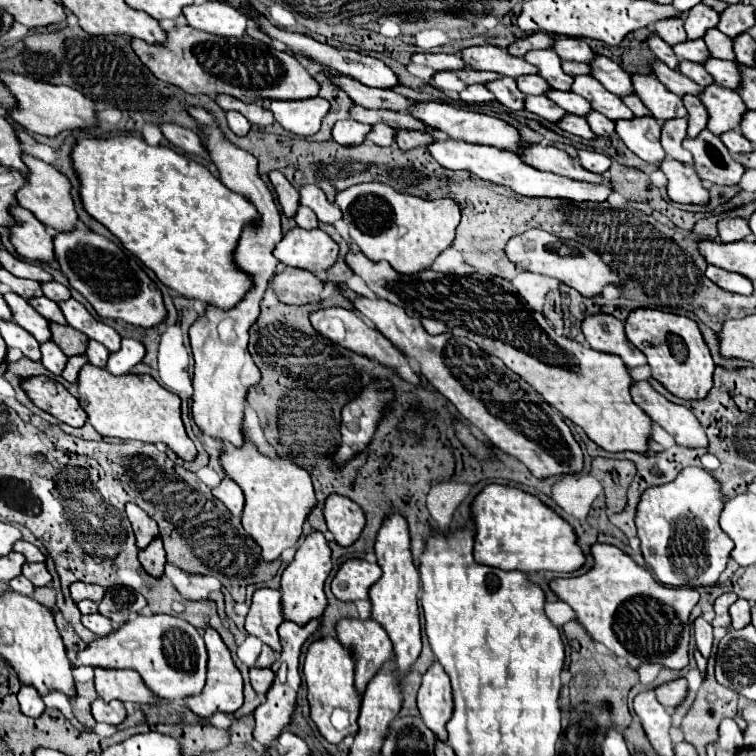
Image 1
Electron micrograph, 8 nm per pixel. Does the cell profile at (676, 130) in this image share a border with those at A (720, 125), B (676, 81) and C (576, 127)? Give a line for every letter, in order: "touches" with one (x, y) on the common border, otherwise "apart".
A: apart
B: apart
C: apart

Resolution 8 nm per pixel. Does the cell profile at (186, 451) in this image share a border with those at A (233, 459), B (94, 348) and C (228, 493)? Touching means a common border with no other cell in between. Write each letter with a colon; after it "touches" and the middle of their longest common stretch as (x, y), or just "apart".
A: apart
B: touches (96, 366)
C: apart

